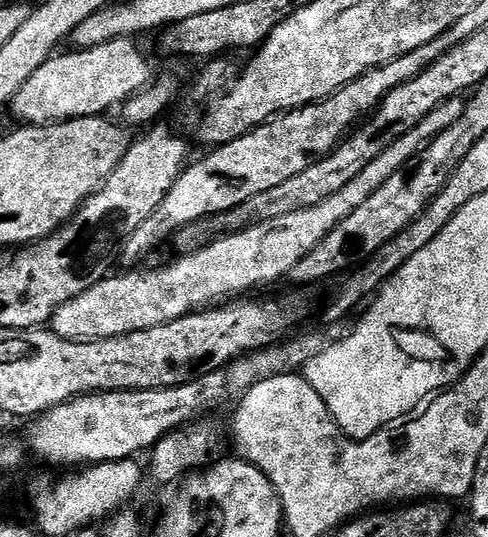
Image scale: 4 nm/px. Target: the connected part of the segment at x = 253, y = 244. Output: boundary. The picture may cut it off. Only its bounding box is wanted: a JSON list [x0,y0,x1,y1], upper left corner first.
[51,97,464,341]

